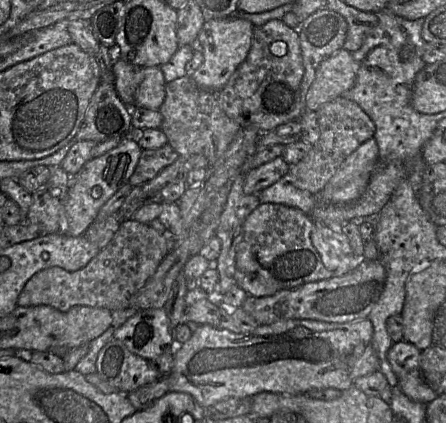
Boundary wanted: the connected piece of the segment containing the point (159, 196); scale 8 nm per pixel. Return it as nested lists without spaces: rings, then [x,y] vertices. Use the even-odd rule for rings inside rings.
[[[180,156],[150,181],[133,187],[117,215],[121,221],[131,219],[135,212],[149,203],[176,202],[187,189],[187,158]]]

